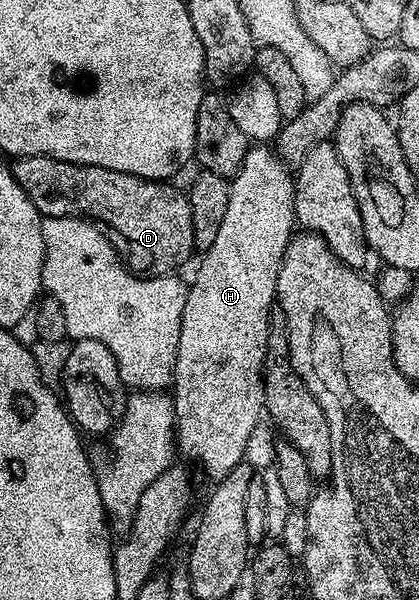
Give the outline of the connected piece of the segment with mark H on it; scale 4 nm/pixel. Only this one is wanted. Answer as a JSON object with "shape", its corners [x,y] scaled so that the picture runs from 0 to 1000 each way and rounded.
{"shape":[[[604,243],[597,245],[580,263],[578,275],[570,277],[568,283],[551,295],[551,305],[547,310],[547,328],[542,330],[542,357],[532,363],[532,372],[523,377],[523,390],[513,395],[511,407],[487,422],[489,427],[480,433],[480,442],[470,447],[470,455],[463,457],[461,467],[463,473],[453,472],[449,475],[451,488],[446,490],[446,503],[437,510],[437,530],[432,532],[432,542],[427,543],[427,577],[422,578],[422,595],[418,597],[418,623],[413,625],[413,638],[408,642],[408,665],[413,670],[413,698],[418,702],[418,733],[427,742],[427,753],[442,760],[453,760],[494,792],[508,793],[511,802],[530,800],[537,792],[542,792],[561,775],[578,772],[587,765],[585,752],[594,747],[594,732],[604,727],[604,718],[613,713],[613,705],[621,703],[623,693],[628,700],[628,688],[632,687],[632,585],[637,583],[637,557],[642,555],[642,520],[656,512],[656,502],[661,498],[661,465],[666,463],[666,450],[671,448],[671,438],[680,428],[680,413],[690,408],[690,402],[699,398],[704,392],[704,362],[699,357],[699,310],[704,300],[695,292],[692,282],[683,278],[678,265],[661,257],[649,245],[642,243]]]}

